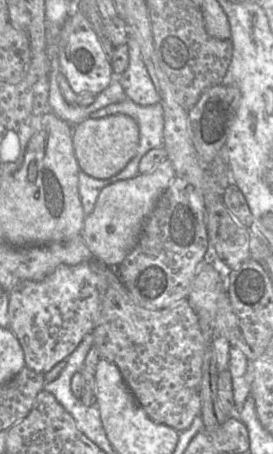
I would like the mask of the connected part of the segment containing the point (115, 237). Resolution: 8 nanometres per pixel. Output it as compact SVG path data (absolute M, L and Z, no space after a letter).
M164 159L152 171L117 181L104 187L94 210L85 217L81 235L94 258L109 267L117 267L136 246L145 221L158 199L176 177L172 162Z

